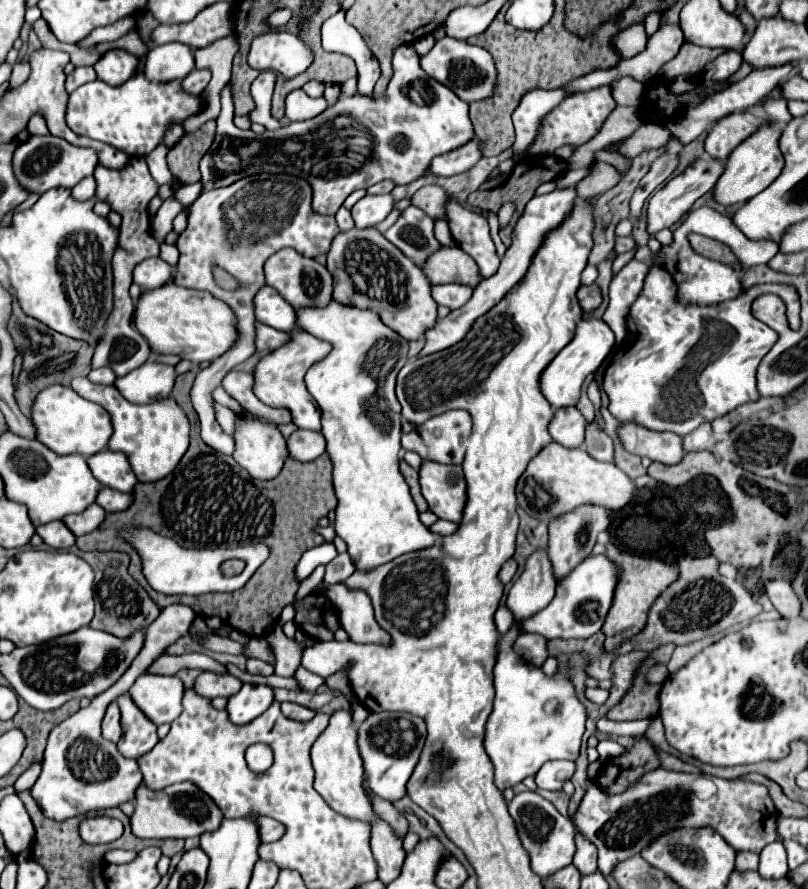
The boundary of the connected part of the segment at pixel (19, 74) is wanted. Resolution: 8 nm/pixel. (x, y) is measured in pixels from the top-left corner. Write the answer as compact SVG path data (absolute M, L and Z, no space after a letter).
M17 62L17 64L13 64L13 74L11 74L11 80L9 80L11 88L21 86L27 80L27 76L29 76L29 62Z

